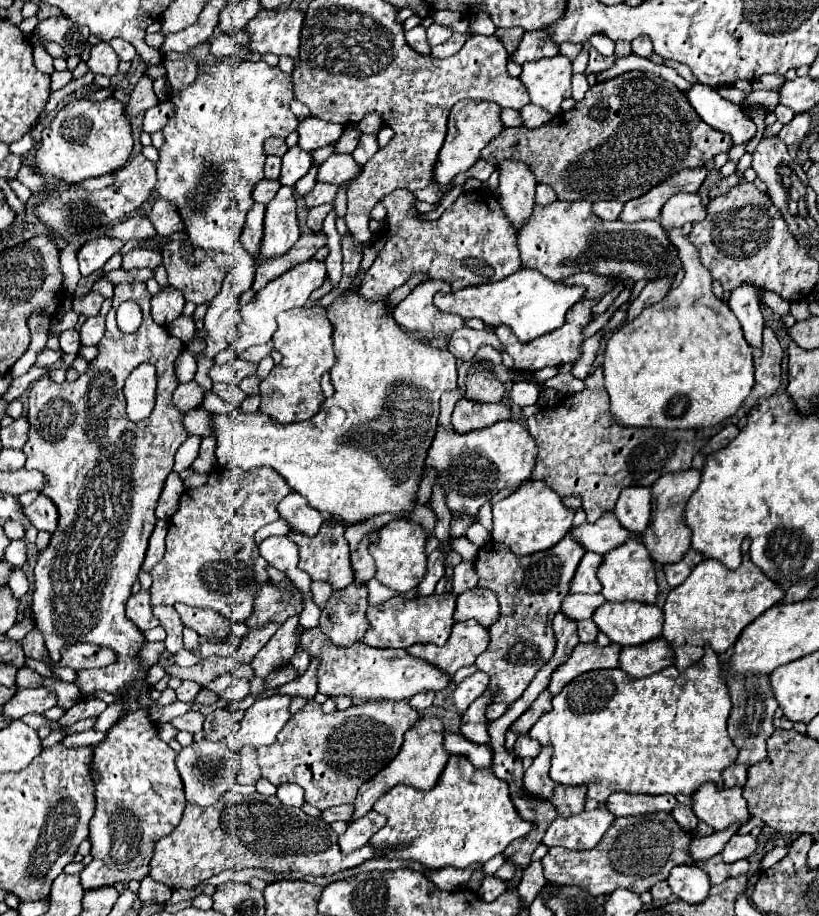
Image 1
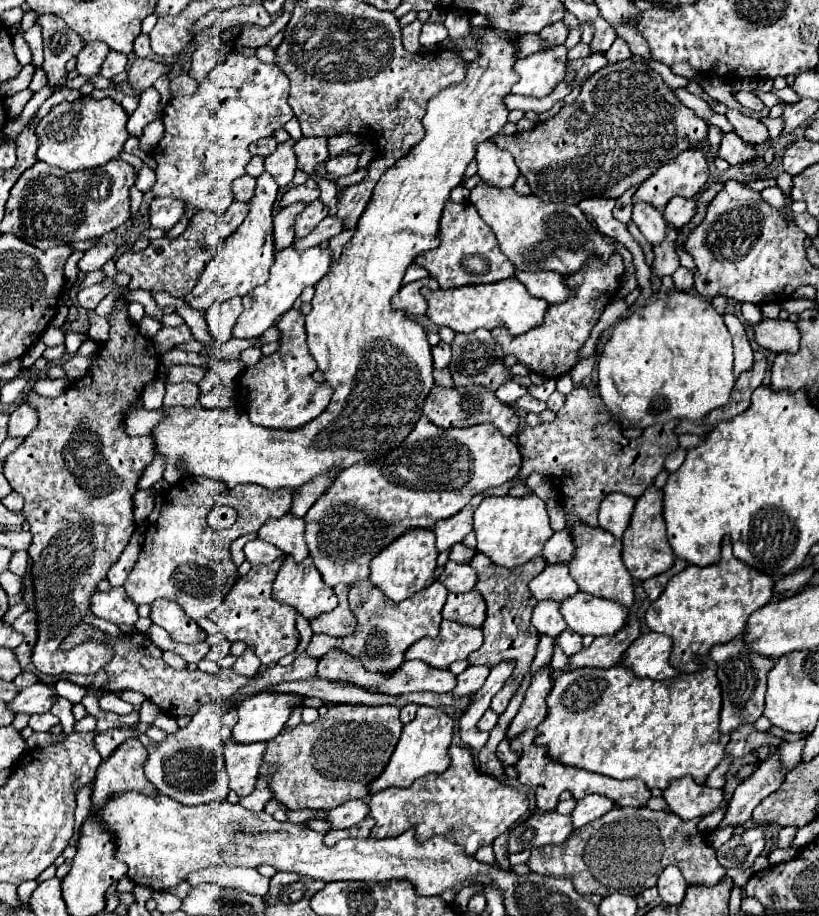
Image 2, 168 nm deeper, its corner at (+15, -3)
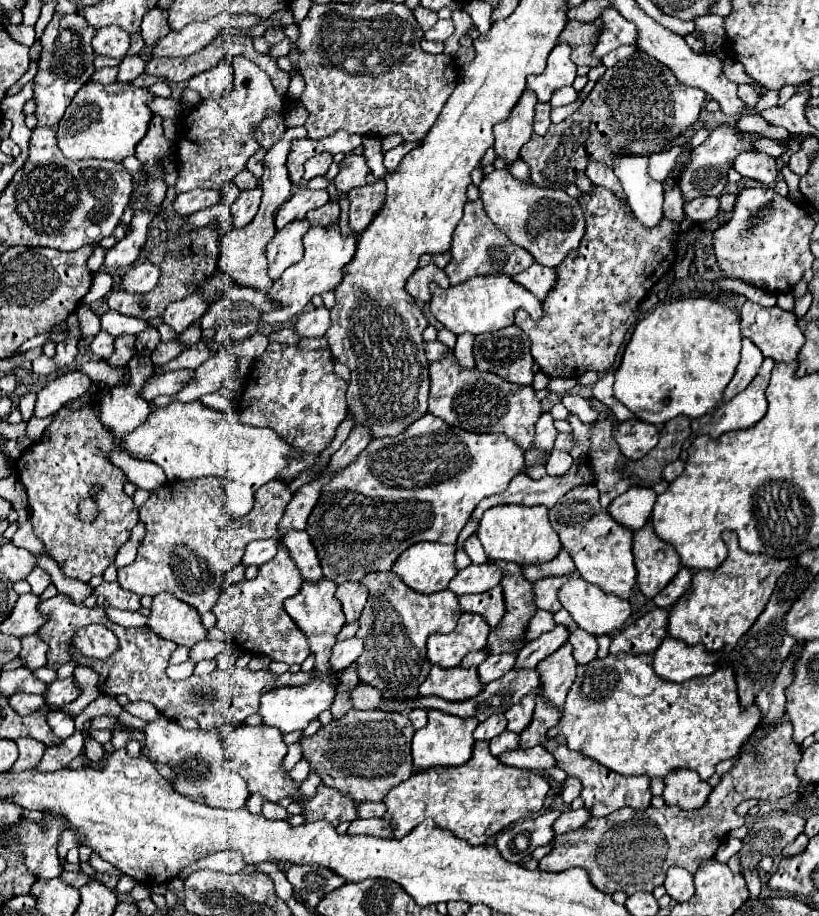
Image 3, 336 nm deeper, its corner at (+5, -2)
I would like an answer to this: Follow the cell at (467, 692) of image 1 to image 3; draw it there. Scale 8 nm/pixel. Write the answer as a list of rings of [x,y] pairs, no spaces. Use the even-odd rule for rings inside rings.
[[[504,652],[504,654],[494,654],[494,656],[488,656],[480,666],[478,666],[478,674],[480,674],[480,680],[484,684],[496,680],[496,678],[502,678],[508,670],[514,668],[516,664],[516,654],[518,652]]]

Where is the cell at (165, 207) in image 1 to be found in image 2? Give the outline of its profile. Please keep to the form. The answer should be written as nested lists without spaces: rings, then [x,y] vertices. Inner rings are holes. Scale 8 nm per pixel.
[[[156,197],[150,203],[150,227],[158,227],[158,229],[172,229],[180,217],[184,213],[184,203],[180,203],[180,199],[168,199],[168,197]]]

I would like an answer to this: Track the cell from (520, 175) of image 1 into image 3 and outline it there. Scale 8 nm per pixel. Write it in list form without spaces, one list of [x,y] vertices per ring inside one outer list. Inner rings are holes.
[[[526,88],[514,110],[510,112],[508,120],[498,122],[494,126],[494,150],[498,158],[506,158],[508,166],[520,156],[520,148],[528,142],[532,136],[532,122],[534,122],[534,106],[536,106],[536,94]]]

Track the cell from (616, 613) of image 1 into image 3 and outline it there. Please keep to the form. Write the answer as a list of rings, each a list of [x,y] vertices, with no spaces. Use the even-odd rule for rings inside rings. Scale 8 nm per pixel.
[[[572,572],[572,574],[568,576],[568,580],[560,586],[560,590],[558,590],[558,600],[560,600],[562,606],[572,614],[574,622],[576,622],[582,630],[586,630],[586,632],[590,632],[590,634],[594,634],[594,636],[598,636],[598,634],[608,634],[608,632],[612,632],[612,630],[618,630],[618,628],[626,622],[626,618],[630,616],[630,604],[628,604],[628,600],[622,600],[622,598],[614,596],[614,594],[608,594],[608,592],[604,592],[602,588],[598,588],[596,584],[584,582],[584,578],[582,578],[580,574],[576,574],[576,572]]]

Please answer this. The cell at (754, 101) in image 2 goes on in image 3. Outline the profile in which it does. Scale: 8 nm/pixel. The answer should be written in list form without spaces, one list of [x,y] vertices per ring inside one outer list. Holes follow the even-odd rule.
[[[747,84],[738,86],[738,98],[748,104],[748,106],[756,106],[761,96]]]

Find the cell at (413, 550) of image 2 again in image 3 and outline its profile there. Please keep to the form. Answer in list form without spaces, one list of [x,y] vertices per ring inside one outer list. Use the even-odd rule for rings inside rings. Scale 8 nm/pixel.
[[[422,542],[410,546],[394,572],[404,580],[404,584],[422,594],[434,594],[448,588],[448,582],[458,574],[456,568],[456,546],[438,546],[438,542]]]

